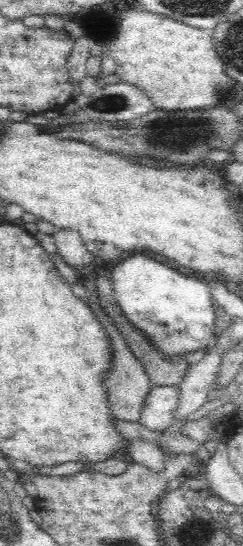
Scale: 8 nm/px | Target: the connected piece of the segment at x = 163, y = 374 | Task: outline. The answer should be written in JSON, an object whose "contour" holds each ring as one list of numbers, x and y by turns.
{"contour":[[99,273,95,280,95,285,97,288,99,303,103,306,104,312,112,319,112,322,116,325,117,330,120,331,120,334,126,339,133,355,144,367,144,370,148,375,148,381,150,381,150,386,174,386,178,389,180,384,182,384,188,367,192,364,186,359,188,352,185,354,164,354,151,343,151,339,148,338,139,328,134,327,125,317,124,311,120,306,118,306,118,303,114,298,112,281,109,275,102,275]]}

